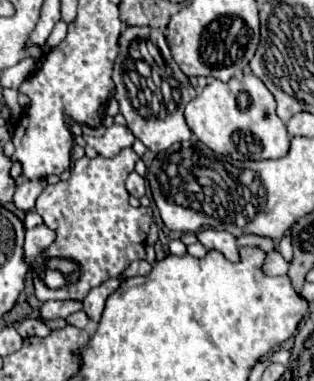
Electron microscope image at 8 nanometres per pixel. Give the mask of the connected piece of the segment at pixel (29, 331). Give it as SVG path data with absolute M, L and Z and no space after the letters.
M26 318L17 327L18 333L23 339L31 336L44 337L50 334L51 330L38 318Z

